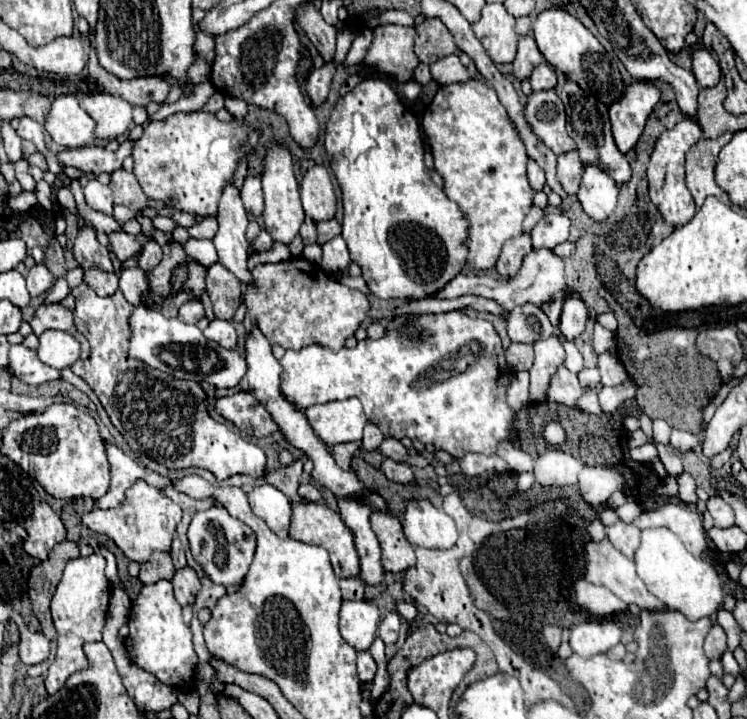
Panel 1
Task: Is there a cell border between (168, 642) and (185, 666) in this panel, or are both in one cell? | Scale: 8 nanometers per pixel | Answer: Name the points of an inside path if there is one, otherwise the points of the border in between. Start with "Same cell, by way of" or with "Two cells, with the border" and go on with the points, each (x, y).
Same cell, by way of (178, 653)

